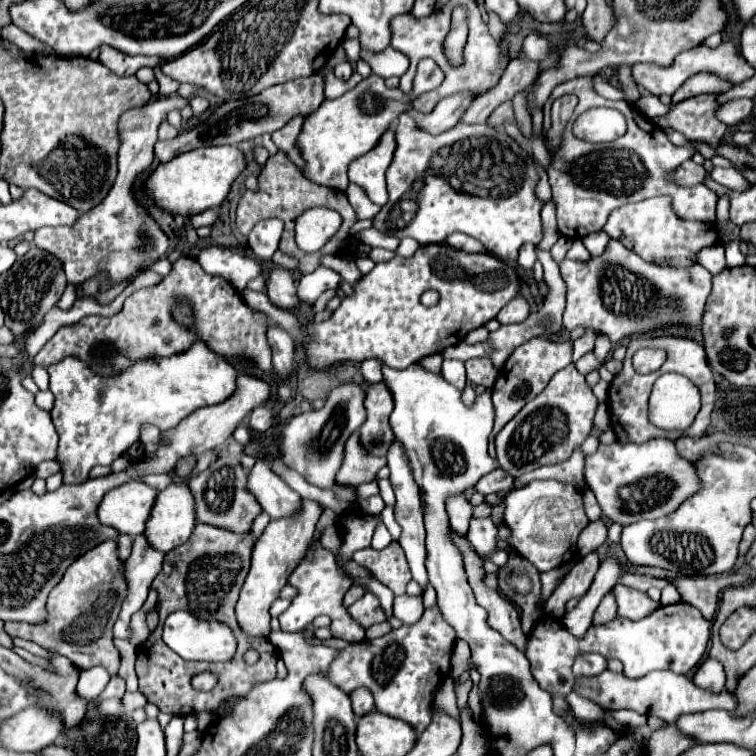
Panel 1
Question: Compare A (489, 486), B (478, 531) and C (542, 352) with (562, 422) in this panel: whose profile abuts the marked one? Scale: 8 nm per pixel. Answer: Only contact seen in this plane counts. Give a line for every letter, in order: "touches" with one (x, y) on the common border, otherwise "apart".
A: touches (507, 471)
B: apart
C: touches (540, 392)

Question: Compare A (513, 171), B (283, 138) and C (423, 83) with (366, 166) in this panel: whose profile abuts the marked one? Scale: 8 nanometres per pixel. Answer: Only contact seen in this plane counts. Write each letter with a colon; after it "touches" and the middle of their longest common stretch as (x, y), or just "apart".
A: touches (388, 166)
B: apart
C: touches (363, 154)

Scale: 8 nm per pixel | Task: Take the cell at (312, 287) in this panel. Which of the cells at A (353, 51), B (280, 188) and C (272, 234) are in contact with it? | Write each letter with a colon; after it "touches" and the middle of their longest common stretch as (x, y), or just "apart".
A: apart
B: touches (310, 271)
C: apart

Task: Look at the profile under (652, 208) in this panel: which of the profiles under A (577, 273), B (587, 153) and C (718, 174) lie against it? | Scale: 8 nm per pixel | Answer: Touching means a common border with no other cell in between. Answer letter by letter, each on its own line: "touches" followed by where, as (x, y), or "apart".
A: touches (647, 260)
B: touches (671, 209)
C: apart

